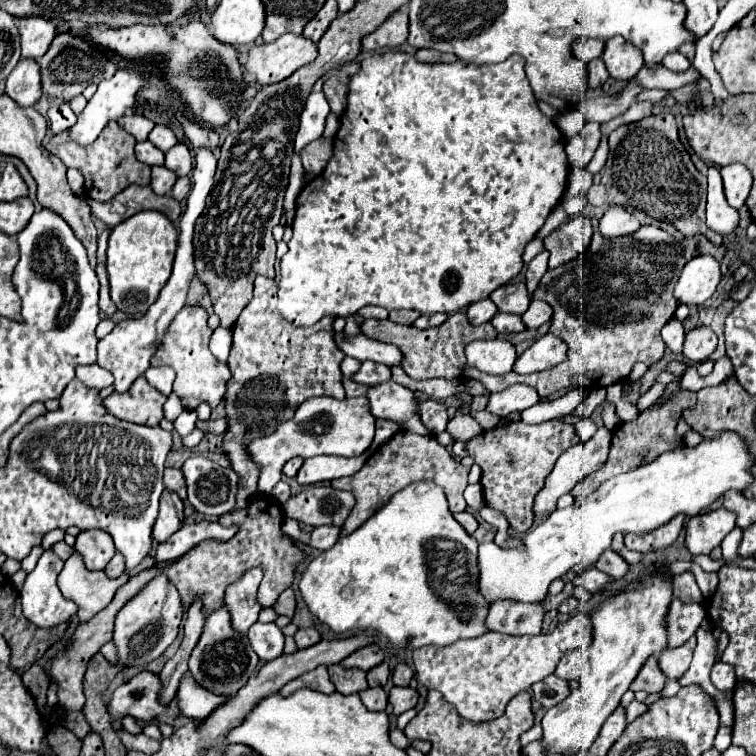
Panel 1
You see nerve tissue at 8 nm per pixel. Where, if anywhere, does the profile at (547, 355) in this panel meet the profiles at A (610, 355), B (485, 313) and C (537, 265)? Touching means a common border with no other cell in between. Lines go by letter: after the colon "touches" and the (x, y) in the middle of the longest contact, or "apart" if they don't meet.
A: touches (555, 365)
B: apart
C: apart

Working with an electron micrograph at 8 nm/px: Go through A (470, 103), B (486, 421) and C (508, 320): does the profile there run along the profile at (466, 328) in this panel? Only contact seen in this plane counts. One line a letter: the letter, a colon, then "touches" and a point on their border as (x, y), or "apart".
A: touches (455, 311)
B: apart
C: touches (494, 328)

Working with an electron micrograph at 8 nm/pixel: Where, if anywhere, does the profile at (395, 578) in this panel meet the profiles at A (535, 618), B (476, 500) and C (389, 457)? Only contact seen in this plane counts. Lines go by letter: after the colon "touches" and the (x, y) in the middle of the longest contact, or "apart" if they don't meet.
A: touches (485, 618)
B: apart
C: touches (401, 491)

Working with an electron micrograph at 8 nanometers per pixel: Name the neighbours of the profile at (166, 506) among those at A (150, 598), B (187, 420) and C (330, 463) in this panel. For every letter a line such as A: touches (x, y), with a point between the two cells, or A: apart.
A: apart
B: apart
C: apart

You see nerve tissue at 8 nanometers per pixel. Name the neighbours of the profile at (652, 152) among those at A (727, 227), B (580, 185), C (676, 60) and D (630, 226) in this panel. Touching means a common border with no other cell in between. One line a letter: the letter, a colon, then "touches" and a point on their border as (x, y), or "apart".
A: touches (707, 185)
B: touches (591, 185)
C: apart
D: touches (615, 205)

